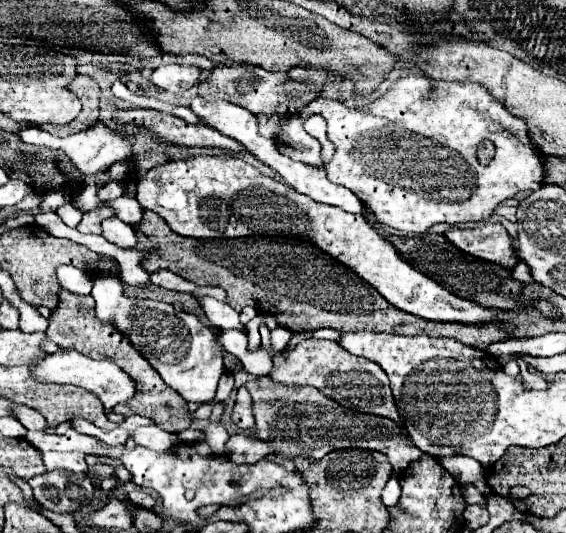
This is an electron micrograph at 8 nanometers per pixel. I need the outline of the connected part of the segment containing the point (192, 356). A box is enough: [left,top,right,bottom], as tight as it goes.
[92,276,292,404]

